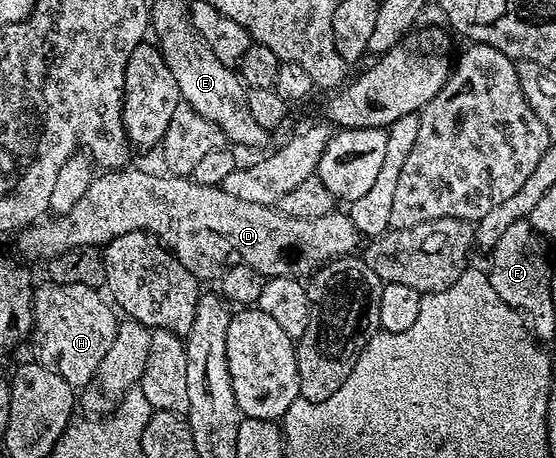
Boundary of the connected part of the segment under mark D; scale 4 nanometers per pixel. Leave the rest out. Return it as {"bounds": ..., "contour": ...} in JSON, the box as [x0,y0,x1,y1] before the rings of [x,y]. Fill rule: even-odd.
{"bounds":[18,169,361,281],"contour":[[[107,169],[96,174],[89,189],[77,203],[64,215],[44,218],[34,225],[22,228],[18,232],[19,247],[31,259],[50,261],[56,255],[78,247],[102,248],[109,241],[121,237],[121,233],[148,231],[155,236],[167,250],[173,252],[177,261],[189,269],[195,278],[206,281],[222,276],[229,267],[244,263],[257,269],[264,277],[284,275],[290,279],[302,280],[310,277],[334,259],[346,259],[356,254],[355,246],[361,242],[357,225],[353,225],[350,214],[336,209],[325,213],[325,217],[313,217],[313,221],[301,221],[297,217],[284,215],[275,207],[253,205],[249,201],[241,201],[230,193],[225,193],[222,186],[211,187],[210,182],[197,183],[190,177],[162,173],[150,175],[147,171],[131,171],[132,169]]]}

